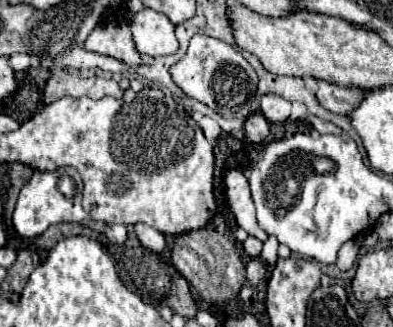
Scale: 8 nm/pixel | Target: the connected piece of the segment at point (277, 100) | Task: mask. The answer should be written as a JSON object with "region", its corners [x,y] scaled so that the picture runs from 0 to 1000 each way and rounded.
{"region":[[[672,287],[662,300],[662,336],[682,373],[723,373],[738,355],[743,312],[707,287]]]}

